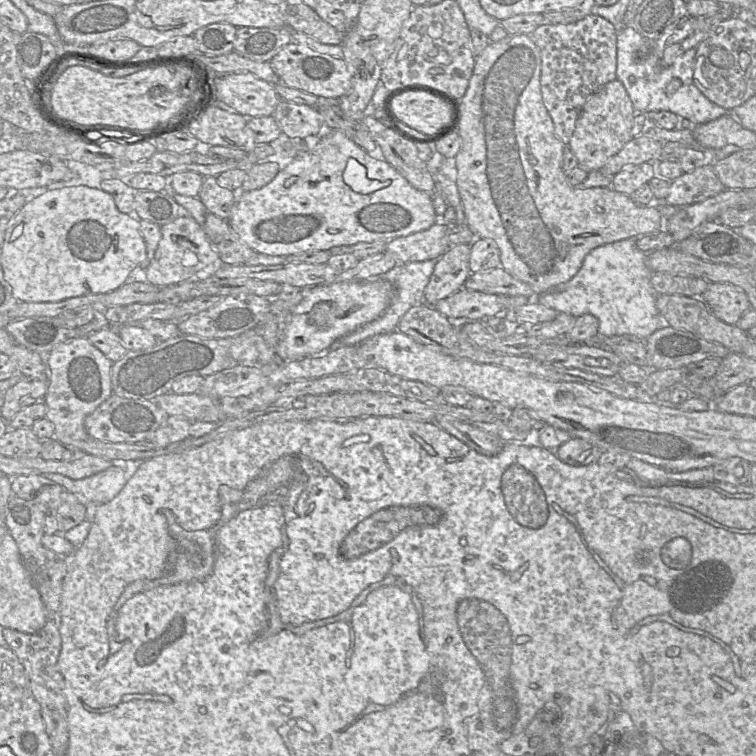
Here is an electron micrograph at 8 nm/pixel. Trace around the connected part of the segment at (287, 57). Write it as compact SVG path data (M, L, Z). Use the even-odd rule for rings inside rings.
M291 42L285 45L271 59L270 64L281 83L317 97L339 99L346 95L351 87L351 74L344 59L319 53L304 44Z

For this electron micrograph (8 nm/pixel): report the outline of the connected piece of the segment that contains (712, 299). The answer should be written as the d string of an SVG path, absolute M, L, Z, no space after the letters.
M710 283L701 298L716 318L730 325L736 325L740 318L751 308L746 293L730 283Z

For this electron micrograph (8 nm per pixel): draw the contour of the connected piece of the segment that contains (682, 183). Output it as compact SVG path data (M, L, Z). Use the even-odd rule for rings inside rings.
M707 161L702 167L699 167L690 173L683 173L678 178L673 180L670 186L669 194L664 202L657 203L665 203L667 206L680 208L702 202L717 195L723 190L725 190L725 187L716 175L713 163L711 161Z

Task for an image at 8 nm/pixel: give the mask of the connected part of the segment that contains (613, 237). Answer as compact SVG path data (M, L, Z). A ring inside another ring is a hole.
M508 35L498 42L490 42L481 54L477 55L468 88L464 96L456 102L457 123L455 129L461 137L461 147L454 158L454 166L457 171L456 184L464 208L465 223L476 238L488 238L495 241L500 251L501 267L514 278L529 284L536 296L552 291L573 278L579 271L585 256L592 249L604 244L628 238L638 238L663 230L663 215L657 203L641 206L635 203L631 197L617 192L611 187L580 189L572 187L568 183L566 173L562 169L565 145L557 137L552 118L543 103L540 76L541 54L531 35Z

